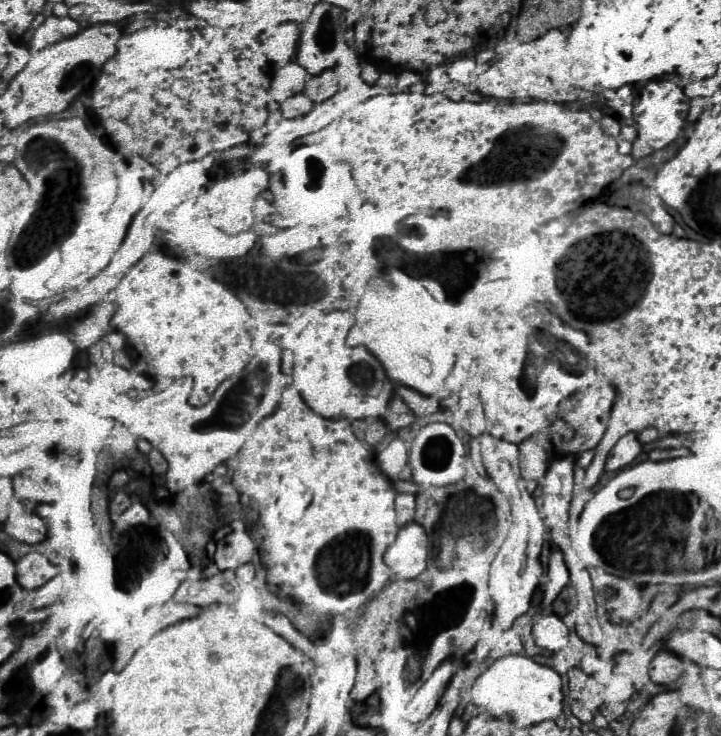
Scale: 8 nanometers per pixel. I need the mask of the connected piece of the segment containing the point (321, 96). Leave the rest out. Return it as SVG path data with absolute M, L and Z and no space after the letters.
M329 69L329 71L323 71L321 75L315 75L309 79L307 83L307 89L305 93L315 101L315 103L321 103L325 101L327 97L335 95L339 91L339 81L335 79L335 73Z

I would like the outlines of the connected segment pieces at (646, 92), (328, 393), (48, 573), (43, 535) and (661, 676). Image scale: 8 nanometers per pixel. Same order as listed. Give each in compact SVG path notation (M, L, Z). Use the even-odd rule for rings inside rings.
M653 79L647 81L633 105L633 115L637 119L639 127L639 143L651 147L651 149L663 149L667 147L681 131L683 117L689 109L689 97L669 79Z
M351 311L327 313L305 327L293 349L297 363L291 383L299 387L309 409L321 413L321 417L367 419L379 417L387 411L391 383L387 381L381 363L365 347L347 345L347 333L353 321L355 319Z
M29 549L27 553L23 553L15 561L15 569L17 569L17 573L15 573L17 583L27 591L41 587L45 581L49 581L51 577L55 577L59 573L59 567L49 563L47 557L35 549Z
M27 513L27 515L17 515L17 517L11 517L11 521L5 525L5 531L25 543L25 545L39 545L47 539L47 527L43 525L43 519L39 519L35 513Z
M659 651L649 667L651 681L657 685L669 685L675 683L677 677L683 673L683 661L677 655L671 655L667 651Z

